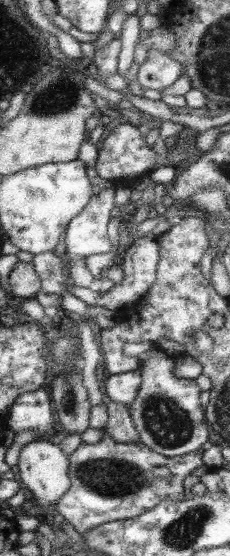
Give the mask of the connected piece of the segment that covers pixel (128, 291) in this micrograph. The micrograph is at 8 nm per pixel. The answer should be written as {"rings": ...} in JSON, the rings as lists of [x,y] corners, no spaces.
{"rings":[[[140,235],[133,240],[132,245],[124,253],[121,264],[123,269],[121,283],[115,284],[113,288],[104,293],[102,291],[93,291],[89,287],[79,287],[69,280],[69,276],[65,275],[65,287],[67,287],[69,294],[73,294],[89,306],[97,305],[116,311],[129,309],[147,293],[151,284],[154,284],[155,280],[157,280],[157,264],[159,260],[160,249],[157,239],[152,235]]]}

